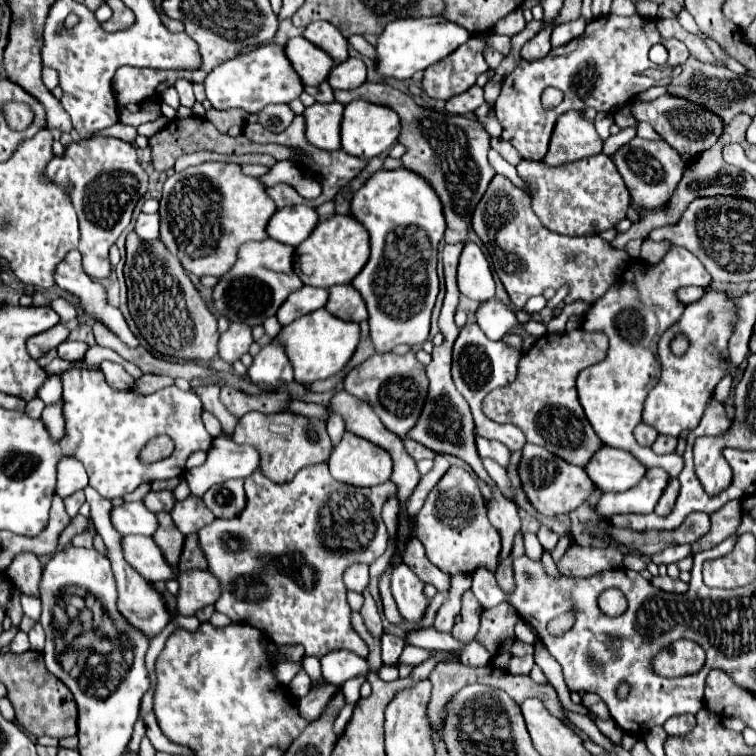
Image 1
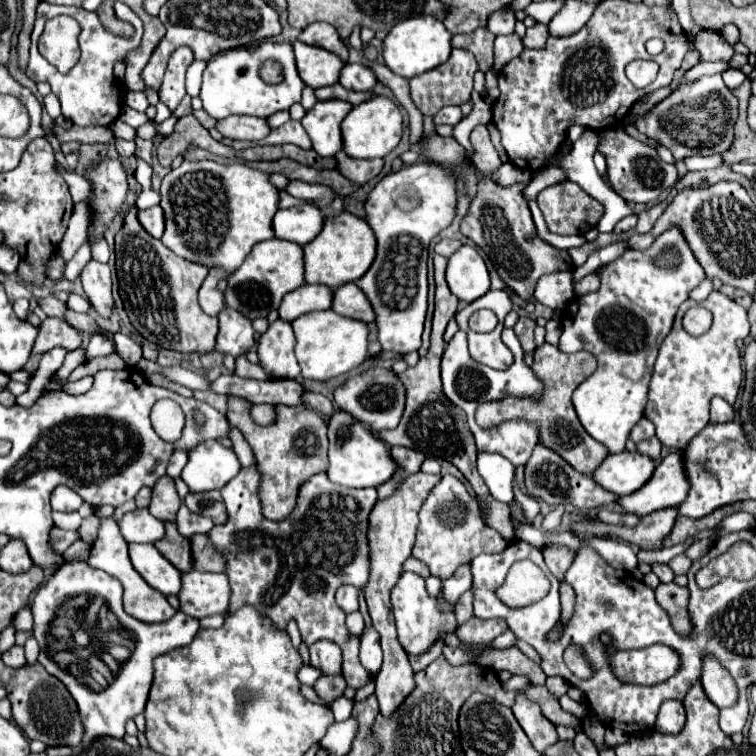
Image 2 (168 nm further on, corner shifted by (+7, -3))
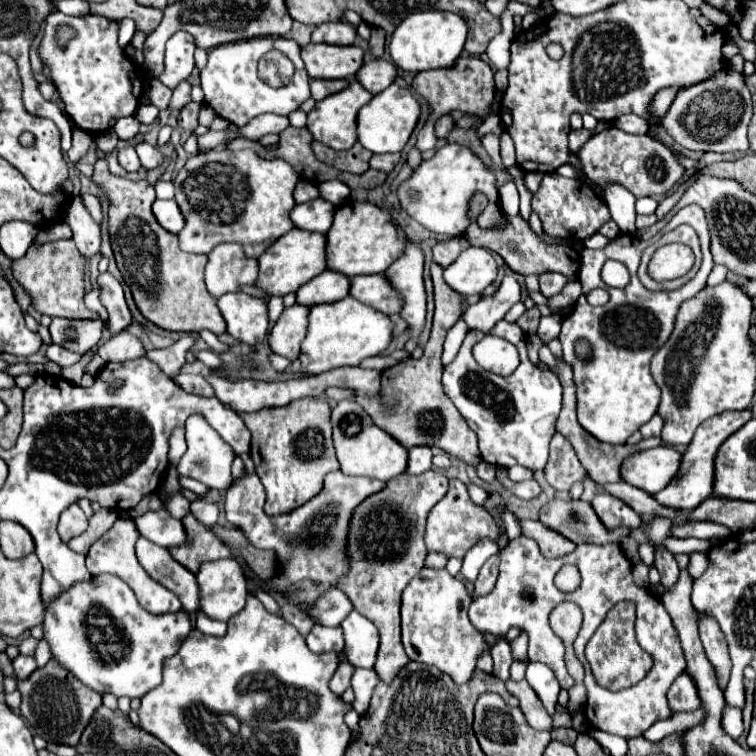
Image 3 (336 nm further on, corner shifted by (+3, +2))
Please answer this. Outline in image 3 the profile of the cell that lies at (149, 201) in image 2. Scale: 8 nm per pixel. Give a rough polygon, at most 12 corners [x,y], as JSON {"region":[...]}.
{"region":[[157,181],[157,199],[173,199],[173,183]]}

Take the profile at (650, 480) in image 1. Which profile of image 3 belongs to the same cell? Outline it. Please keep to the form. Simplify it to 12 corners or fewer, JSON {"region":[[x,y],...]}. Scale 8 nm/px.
{"region":[[723,411],[697,427],[677,475],[651,497],[685,513],[711,495],[721,441],[751,411]]}

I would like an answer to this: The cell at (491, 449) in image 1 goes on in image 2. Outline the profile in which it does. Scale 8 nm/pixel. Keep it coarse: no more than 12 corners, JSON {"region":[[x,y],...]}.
{"region":[[479,454],[477,468],[491,496],[513,500],[513,464],[501,454]]}

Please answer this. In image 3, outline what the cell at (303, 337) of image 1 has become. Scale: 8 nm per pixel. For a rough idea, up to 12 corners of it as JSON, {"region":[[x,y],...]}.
{"region":[[351,297],[313,305],[301,367],[359,365],[391,341],[389,317]]}

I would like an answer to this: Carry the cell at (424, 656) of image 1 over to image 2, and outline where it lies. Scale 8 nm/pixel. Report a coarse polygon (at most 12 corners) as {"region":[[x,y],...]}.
{"region":[[329,640],[309,648],[311,666],[341,674],[341,648]]}

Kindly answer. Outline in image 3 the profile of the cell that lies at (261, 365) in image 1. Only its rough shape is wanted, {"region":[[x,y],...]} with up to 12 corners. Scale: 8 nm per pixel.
{"region":[[293,305],[269,331],[273,353],[299,359],[309,309]]}

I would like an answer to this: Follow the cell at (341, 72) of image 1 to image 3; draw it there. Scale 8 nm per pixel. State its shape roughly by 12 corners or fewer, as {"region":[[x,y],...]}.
{"region":[[371,59],[355,81],[377,95],[395,81],[397,67]]}

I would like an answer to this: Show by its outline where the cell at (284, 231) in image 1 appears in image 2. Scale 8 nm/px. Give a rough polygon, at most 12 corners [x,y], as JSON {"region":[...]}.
{"region":[[311,204],[279,210],[275,236],[311,242],[323,214]]}

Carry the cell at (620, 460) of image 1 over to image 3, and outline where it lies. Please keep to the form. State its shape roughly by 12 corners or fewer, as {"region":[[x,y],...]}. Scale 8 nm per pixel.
{"region":[[669,445],[621,463],[621,479],[657,493],[673,479],[681,455]]}

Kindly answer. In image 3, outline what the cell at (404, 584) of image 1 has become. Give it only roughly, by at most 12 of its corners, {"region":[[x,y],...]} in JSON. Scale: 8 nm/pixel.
{"region":[[423,569],[403,591],[411,661],[461,685],[487,643],[471,595],[445,569]]}

